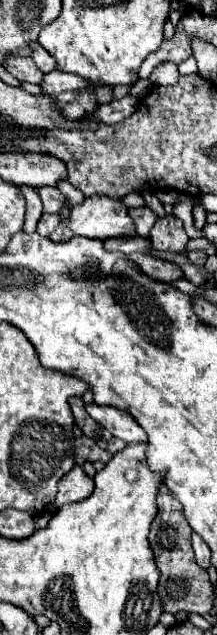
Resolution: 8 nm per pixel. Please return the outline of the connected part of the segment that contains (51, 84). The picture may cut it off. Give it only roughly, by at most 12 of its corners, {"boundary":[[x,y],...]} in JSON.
{"boundary":[[50,71],[40,89],[46,95],[94,89],[82,77]]}

